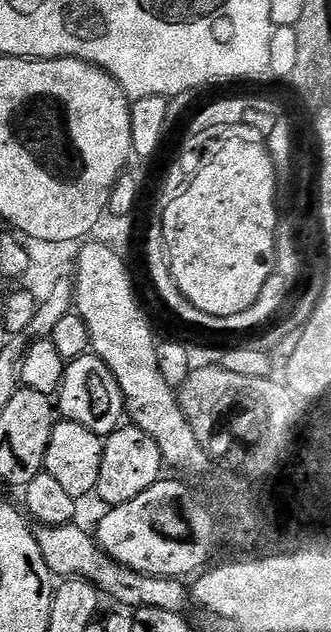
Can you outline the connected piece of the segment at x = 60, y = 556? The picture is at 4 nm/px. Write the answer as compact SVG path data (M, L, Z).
M70 523L57 528L40 526L35 529L36 541L42 550L42 558L46 558L46 566L53 577L89 580L105 597L113 596L118 603L125 604L128 610L161 608L181 614L187 613L190 592L183 579L138 574L122 566L117 560L111 560L89 533L87 536L82 529L76 527L75 523Z

